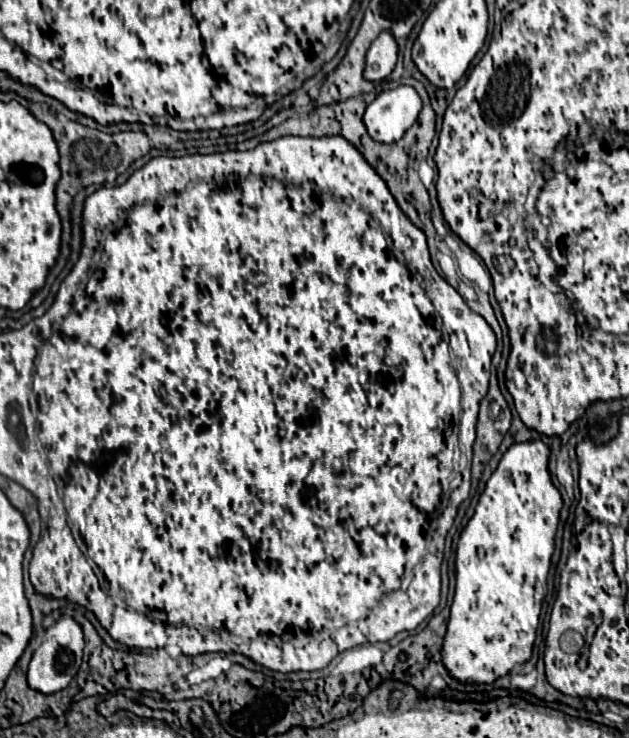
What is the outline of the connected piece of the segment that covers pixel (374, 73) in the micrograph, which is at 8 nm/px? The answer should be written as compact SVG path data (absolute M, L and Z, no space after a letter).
M382 31L382 35L378 35L370 45L366 57L368 57L368 63L364 67L364 79L384 81L394 71L396 57L398 57L398 45L394 43L394 37Z

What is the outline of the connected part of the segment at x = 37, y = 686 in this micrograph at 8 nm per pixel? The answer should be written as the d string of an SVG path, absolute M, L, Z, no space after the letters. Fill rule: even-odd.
M60 617L50 629L46 629L44 641L38 647L38 651L32 655L30 667L28 667L28 685L30 689L52 695L56 691L62 691L68 687L72 677L76 675L80 663L82 663L82 649L84 649L84 635L82 627L72 617Z

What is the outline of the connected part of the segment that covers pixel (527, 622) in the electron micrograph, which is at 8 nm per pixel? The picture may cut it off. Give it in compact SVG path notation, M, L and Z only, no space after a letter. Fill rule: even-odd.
M540 439L512 443L502 455L492 477L486 481L486 489L478 499L476 511L460 535L456 547L456 591L440 651L442 665L460 683L494 683L498 677L508 675L516 665L526 663L532 655L540 603L544 593L547 594L554 535L562 511L562 495L552 483L548 459L550 449ZM478 549L484 549L484 557L478 555Z

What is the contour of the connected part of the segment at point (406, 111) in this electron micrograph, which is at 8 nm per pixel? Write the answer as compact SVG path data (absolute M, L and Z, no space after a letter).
M400 85L396 89L382 91L366 107L364 125L374 141L394 143L414 125L420 109L422 101L418 93L408 85Z

